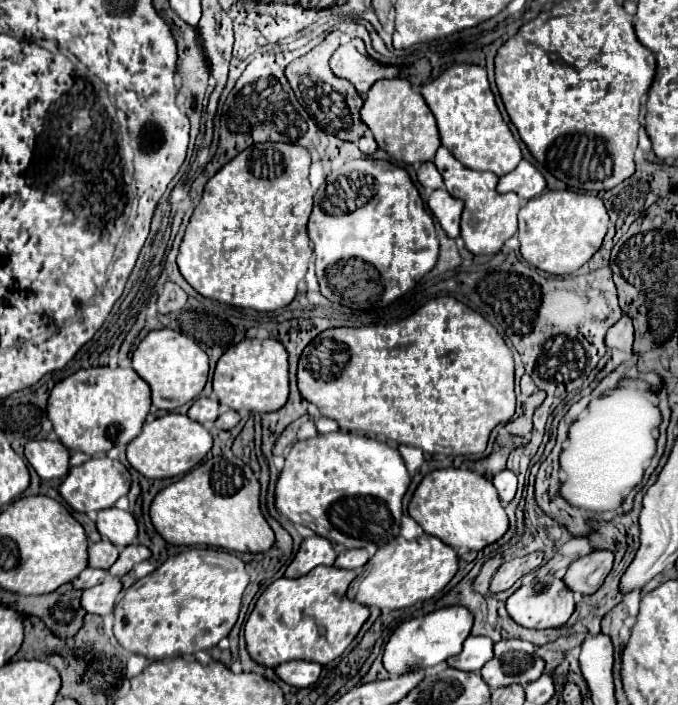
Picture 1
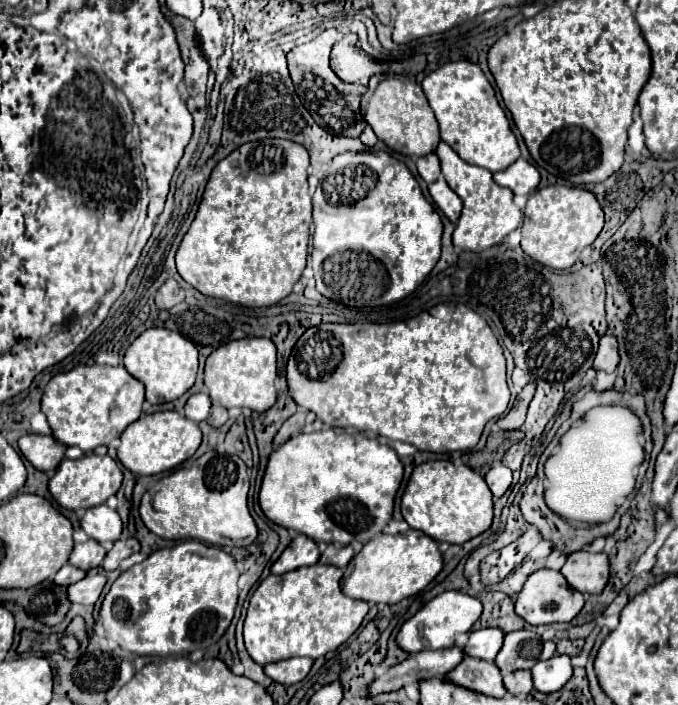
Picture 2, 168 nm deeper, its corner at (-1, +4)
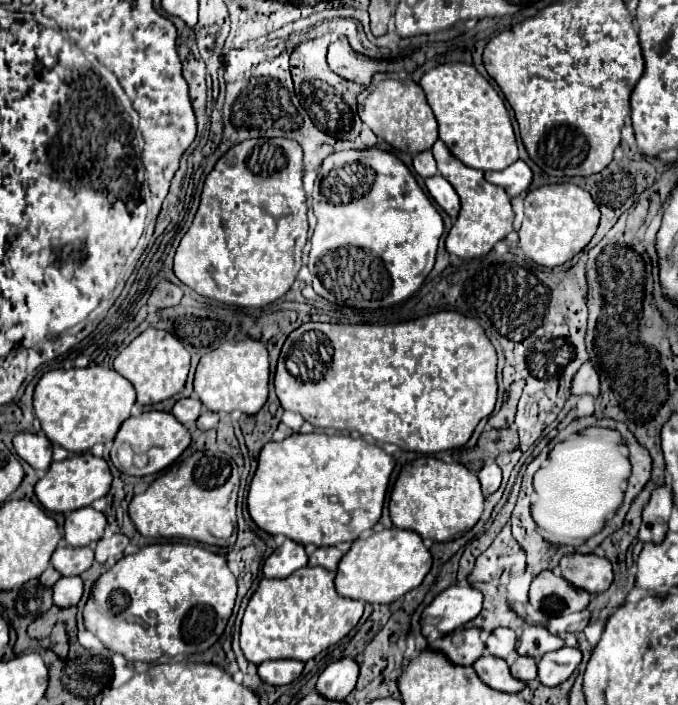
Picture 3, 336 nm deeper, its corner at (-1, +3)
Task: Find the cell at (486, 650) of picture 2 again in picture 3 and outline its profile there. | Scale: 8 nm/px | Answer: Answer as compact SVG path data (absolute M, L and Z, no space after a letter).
M494 629L490 635L488 635L488 639L484 641L484 645L486 645L486 649L492 653L492 655L496 655L496 657L500 657L500 659L506 659L514 649L516 649L516 633L512 631L512 629Z

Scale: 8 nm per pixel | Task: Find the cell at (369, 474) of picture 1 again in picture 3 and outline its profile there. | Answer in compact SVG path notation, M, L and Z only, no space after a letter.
M308 433L308 435L290 435L286 437L284 441L280 443L266 443L264 449L260 451L260 459L258 459L258 469L256 469L256 475L250 483L250 491L248 491L248 511L252 515L252 519L256 521L256 525L260 529L264 529L266 533L270 535L286 535L288 539L296 541L296 543L302 543L302 545L308 545L308 543L314 543L316 547L330 547L330 545L338 545L342 541L356 541L360 533L372 529L380 517L382 517L382 507L384 507L384 499L386 499L386 491L388 491L388 483L390 483L390 475L394 471L394 459L378 445L368 445L364 439L360 437L348 437L348 435L324 435L324 433Z

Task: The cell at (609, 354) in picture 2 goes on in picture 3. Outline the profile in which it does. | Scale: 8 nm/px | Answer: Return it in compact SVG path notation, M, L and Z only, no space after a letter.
M584 363L572 381L572 393L574 395L586 395L586 393L598 395L598 391L600 391L598 371L594 363Z

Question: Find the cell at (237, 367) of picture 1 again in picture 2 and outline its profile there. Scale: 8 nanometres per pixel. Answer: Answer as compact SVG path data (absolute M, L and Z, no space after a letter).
M242 338L216 348L204 366L204 386L212 402L224 408L250 408L264 412L276 402L276 346L268 338Z

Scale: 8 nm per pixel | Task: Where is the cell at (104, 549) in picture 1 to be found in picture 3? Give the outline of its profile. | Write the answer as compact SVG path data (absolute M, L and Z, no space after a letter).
M64 540L58 544L58 549L52 555L52 565L64 575L74 577L82 575L94 563L94 549L92 547L72 547Z

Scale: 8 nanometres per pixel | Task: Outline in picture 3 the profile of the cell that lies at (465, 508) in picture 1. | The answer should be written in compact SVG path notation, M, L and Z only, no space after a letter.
M420 457L416 461L408 463L400 471L400 475L396 479L396 485L392 489L392 495L390 495L392 523L400 529L412 529L420 537L432 539L432 541L452 541L460 533L470 531L480 521L482 511L484 511L484 495L482 495L478 477L474 473L470 473L460 463L444 463L444 461L434 459L434 457Z

